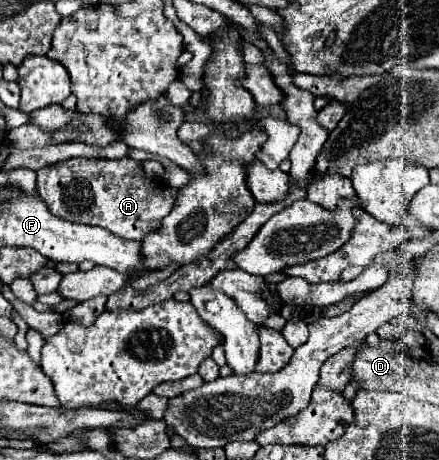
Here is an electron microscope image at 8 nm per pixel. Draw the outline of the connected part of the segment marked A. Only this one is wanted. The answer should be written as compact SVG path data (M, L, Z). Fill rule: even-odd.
M73 158L37 170L37 192L51 214L89 226L101 226L121 238L141 240L153 232L173 206L173 190L159 186L143 174L141 162L123 160L87 160Z

